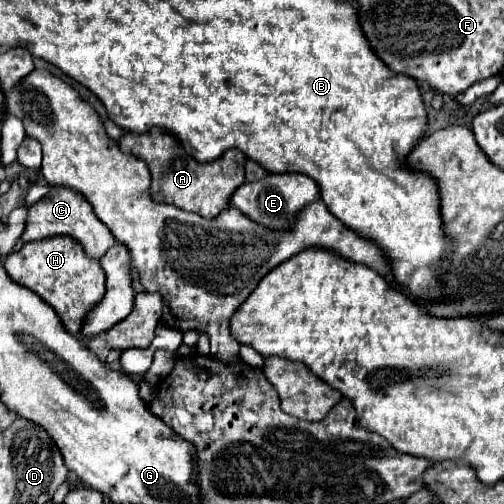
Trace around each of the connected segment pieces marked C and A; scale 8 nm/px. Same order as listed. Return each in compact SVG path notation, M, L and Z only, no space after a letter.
M51 186L51 190L39 202L29 206L29 214L27 214L27 222L25 222L25 232L23 232L21 240L23 242L33 242L33 240L43 240L43 238L57 236L57 234L65 234L65 236L71 236L77 242L81 242L85 252L91 258L101 258L109 250L109 246L115 244L113 234L95 216L91 204L77 190L63 188L63 186Z
M157 126L143 134L125 132L123 138L117 140L117 144L123 152L147 162L153 176L151 196L155 202L175 204L187 212L197 212L205 218L215 218L223 210L223 206L229 204L231 194L245 182L245 154L235 148L227 150L213 162L201 164L183 152L183 146L173 134Z

